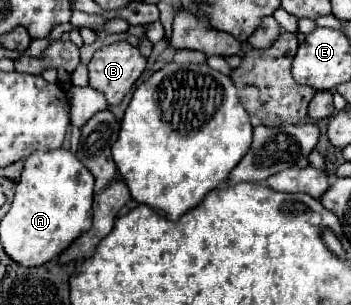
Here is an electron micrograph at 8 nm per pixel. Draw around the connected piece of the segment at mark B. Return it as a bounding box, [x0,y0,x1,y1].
[88,41,146,105]

